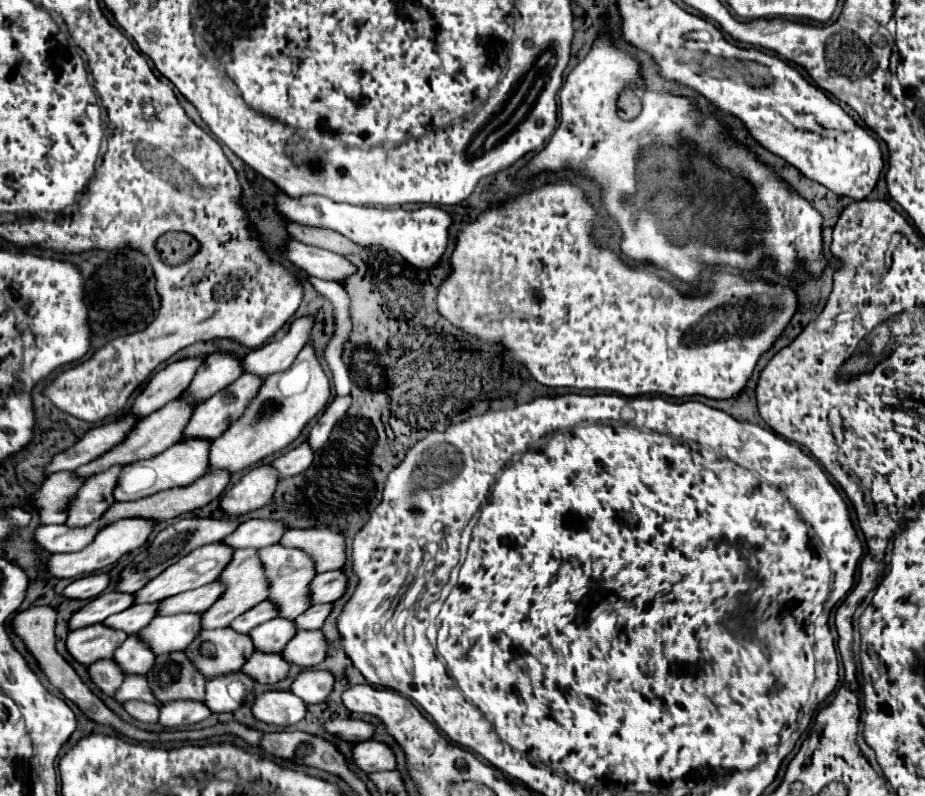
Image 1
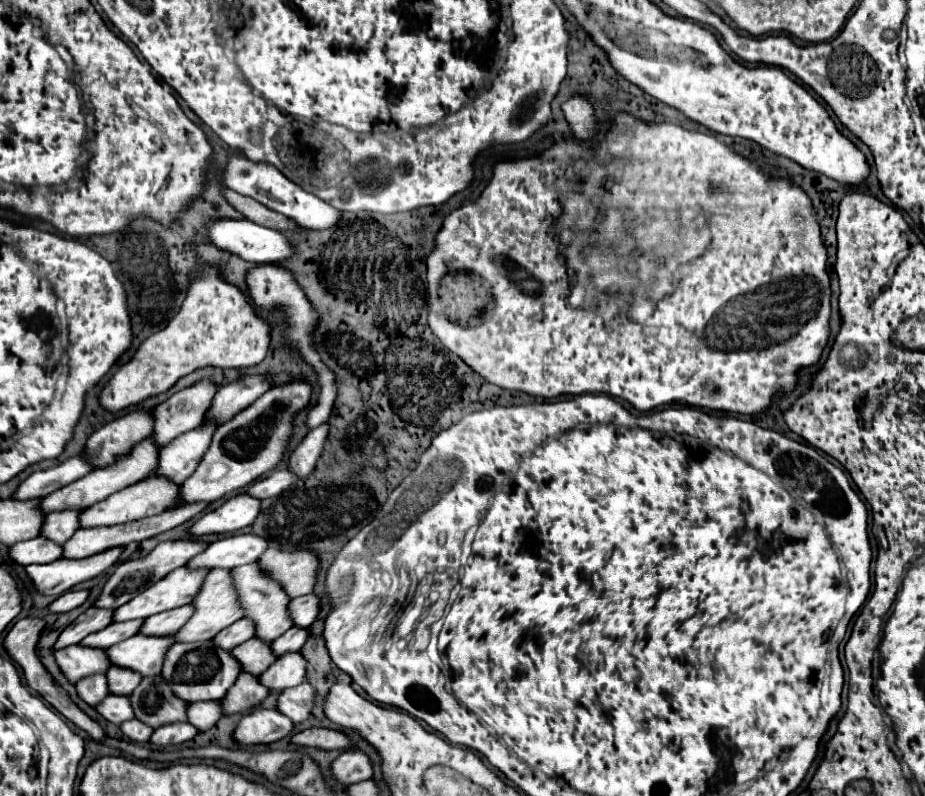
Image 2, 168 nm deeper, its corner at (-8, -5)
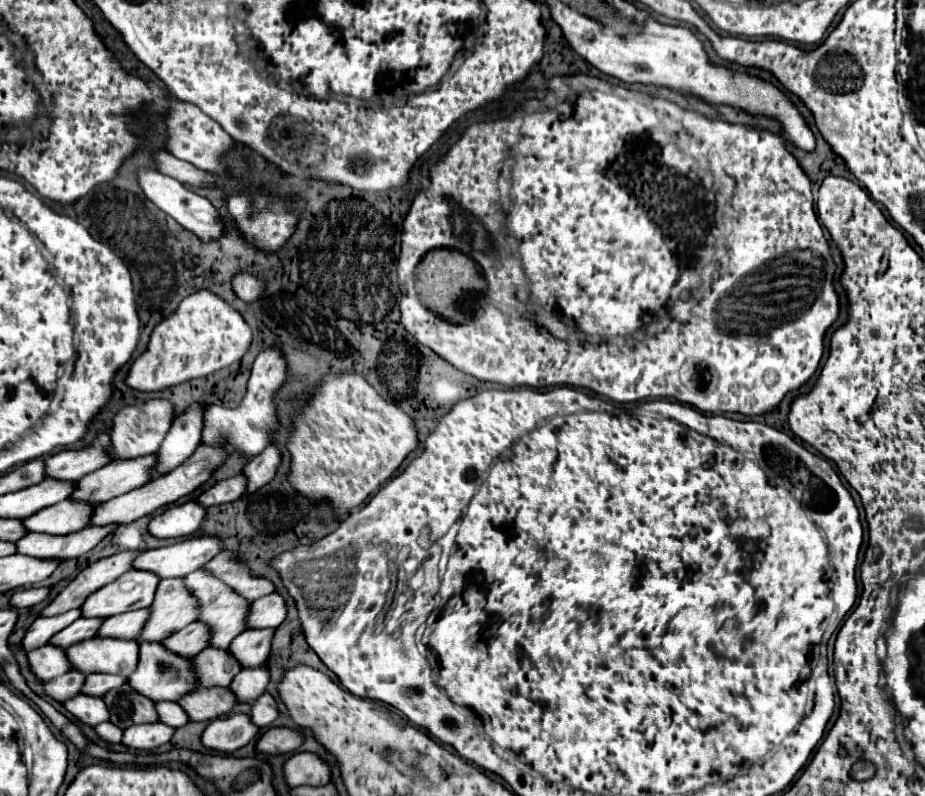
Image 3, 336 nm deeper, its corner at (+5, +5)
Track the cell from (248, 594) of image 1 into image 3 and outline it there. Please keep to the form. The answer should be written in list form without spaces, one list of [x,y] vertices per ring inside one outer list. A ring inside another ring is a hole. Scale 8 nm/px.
[[[183,578],[161,580],[155,602],[151,604],[151,618],[137,642],[161,642],[195,622],[199,614],[201,604],[185,586]]]

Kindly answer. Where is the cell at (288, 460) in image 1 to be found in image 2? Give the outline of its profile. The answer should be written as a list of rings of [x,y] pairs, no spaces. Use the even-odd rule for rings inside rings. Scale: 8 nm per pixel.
[[[276,470],[274,474],[270,474],[268,478],[262,478],[262,480],[256,480],[252,482],[244,494],[252,496],[252,498],[258,498],[258,500],[264,500],[264,498],[272,498],[272,496],[278,496],[282,490],[286,490],[288,486],[292,486],[296,482],[296,476],[288,470]]]

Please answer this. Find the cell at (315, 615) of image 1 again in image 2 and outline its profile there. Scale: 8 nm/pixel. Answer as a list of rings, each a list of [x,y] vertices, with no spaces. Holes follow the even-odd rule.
[[[292,626],[288,632],[284,632],[282,636],[278,636],[276,640],[270,642],[272,654],[274,654],[276,658],[280,658],[280,656],[284,656],[284,654],[288,654],[288,652],[298,652],[300,646],[306,642],[306,638],[308,638],[308,630]]]

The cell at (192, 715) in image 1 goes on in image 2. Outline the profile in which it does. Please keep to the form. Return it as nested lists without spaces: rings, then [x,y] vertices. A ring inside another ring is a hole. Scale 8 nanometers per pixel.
[[[188,722],[166,724],[166,726],[160,726],[158,730],[152,732],[150,742],[156,746],[176,746],[176,744],[192,740],[196,734],[198,734],[198,730]]]

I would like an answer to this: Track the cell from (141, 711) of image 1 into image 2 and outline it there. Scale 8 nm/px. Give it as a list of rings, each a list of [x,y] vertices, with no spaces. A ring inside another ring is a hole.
[[[128,720],[128,722],[124,722],[122,726],[120,726],[120,730],[122,730],[122,734],[126,736],[126,738],[130,738],[132,742],[140,742],[140,744],[144,744],[144,742],[148,742],[148,738],[150,738],[150,734],[152,734],[152,728],[150,726],[146,726],[146,724],[140,724],[138,720]]]

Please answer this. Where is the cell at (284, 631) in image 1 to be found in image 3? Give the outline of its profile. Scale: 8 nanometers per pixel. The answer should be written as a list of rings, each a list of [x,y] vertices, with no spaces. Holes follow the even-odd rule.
[[[209,646],[195,656],[195,670],[199,670],[203,684],[229,686],[231,680],[243,670],[243,666],[237,658],[233,658],[229,650]]]

